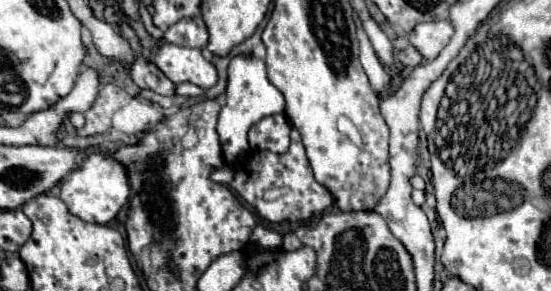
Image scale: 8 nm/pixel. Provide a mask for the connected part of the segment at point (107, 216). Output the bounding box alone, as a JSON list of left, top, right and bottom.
[61,151,129,225]

